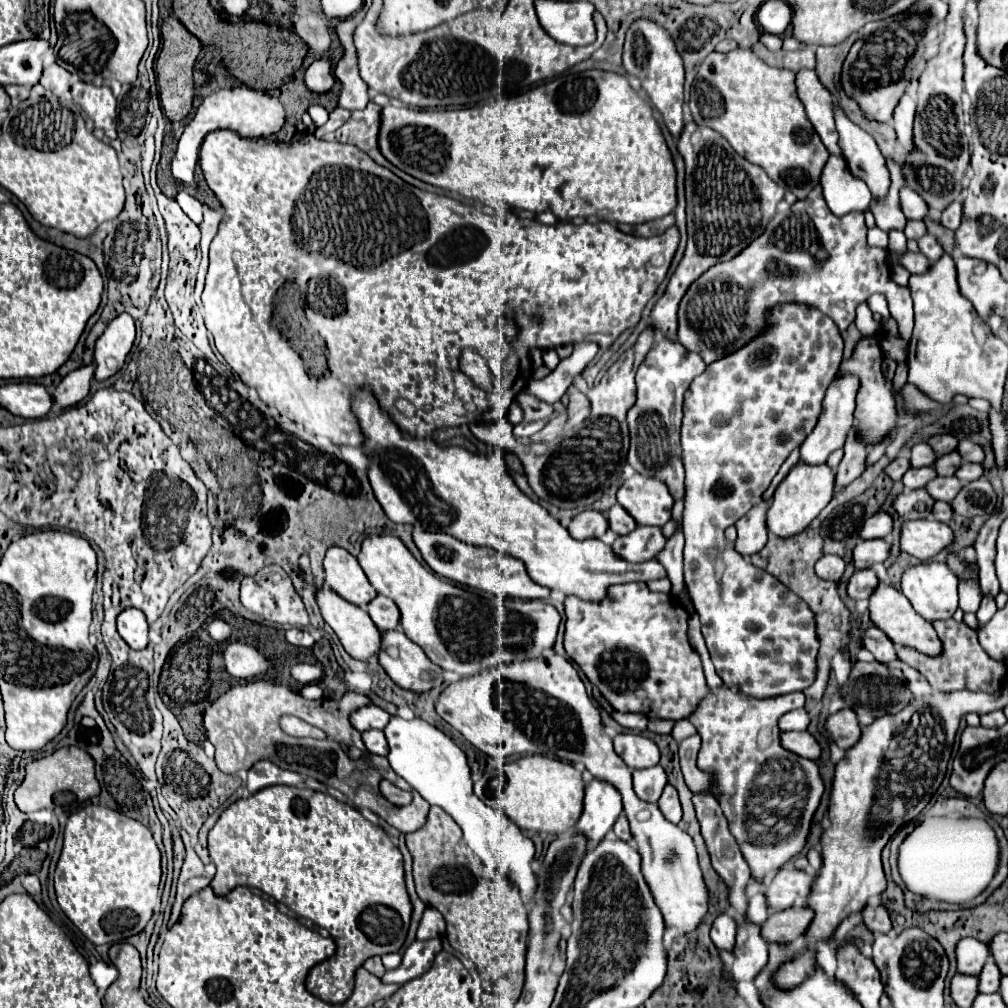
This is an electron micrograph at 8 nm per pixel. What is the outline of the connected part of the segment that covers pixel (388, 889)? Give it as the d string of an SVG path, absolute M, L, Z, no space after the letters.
M268 786L256 794L252 794L246 800L238 800L232 806L228 806L218 822L214 824L214 828L208 834L208 852L212 862L216 864L216 874L210 882L210 888L214 890L216 896L226 896L230 894L234 888L238 886L248 886L248 888L258 888L262 892L266 892L268 896L272 896L276 902L286 904L294 914L312 920L314 924L326 928L330 932L330 936L334 938L334 942L338 944L338 952L334 954L334 958L318 964L316 968L310 970L308 980L306 980L306 988L318 996L324 1002L346 1002L354 990L354 972L358 966L362 966L362 962L370 956L382 956L388 952L398 952L406 940L406 932L410 926L410 916L412 916L412 904L406 892L406 884L404 884L404 870L402 870L402 854L400 850L392 844L392 840L388 838L388 834L378 826L372 824L370 820L366 820L354 806L350 806L348 802L340 802L336 798L332 798L326 792L316 792L310 788L298 788L298 786Z

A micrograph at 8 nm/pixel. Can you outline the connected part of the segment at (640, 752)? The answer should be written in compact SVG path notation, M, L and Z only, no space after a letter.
M622 732L614 736L614 752L626 762L630 770L656 766L660 760L658 746L650 738L632 732Z

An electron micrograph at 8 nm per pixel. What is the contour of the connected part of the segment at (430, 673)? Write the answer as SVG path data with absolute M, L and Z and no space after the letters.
M382 632L384 640L382 640L382 650L378 656L378 662L382 664L382 668L388 672L388 676L402 688L424 694L430 692L434 688L440 688L444 684L442 678L442 670L424 654L424 650L414 644L404 632Z

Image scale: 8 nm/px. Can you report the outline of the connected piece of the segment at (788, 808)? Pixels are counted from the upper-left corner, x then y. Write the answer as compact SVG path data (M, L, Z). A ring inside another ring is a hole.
M722 686L716 692L710 692L688 716L702 738L698 766L716 774L714 792L722 794L718 802L730 824L730 832L738 840L746 862L752 868L752 876L758 880L772 878L796 850L800 852L804 848L806 838L798 842L788 840L788 830L796 830L802 818L804 822L806 818L812 820L824 792L818 764L794 756L778 744L778 718L790 710L804 707L805 700L803 692L760 699L740 696Z

